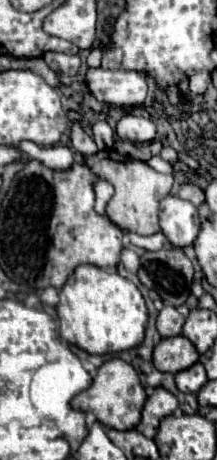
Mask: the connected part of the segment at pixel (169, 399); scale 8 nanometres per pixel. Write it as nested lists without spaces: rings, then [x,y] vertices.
[[[154,390],[152,396],[148,396],[144,410],[142,410],[142,420],[136,426],[136,430],[140,434],[144,434],[146,438],[154,438],[158,424],[162,418],[174,414],[174,410],[178,408],[178,398],[174,394],[170,394],[168,390]]]

